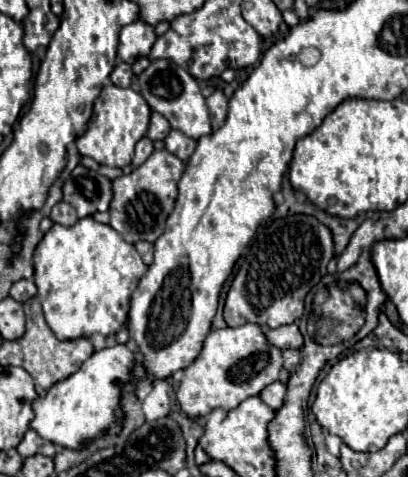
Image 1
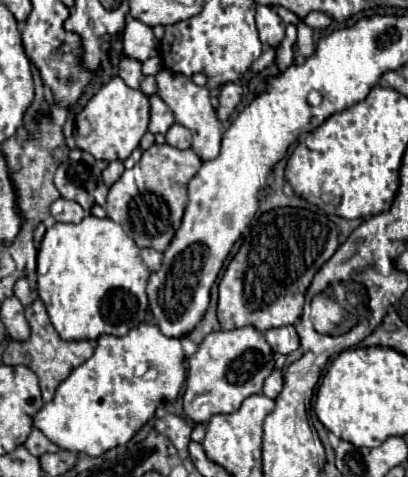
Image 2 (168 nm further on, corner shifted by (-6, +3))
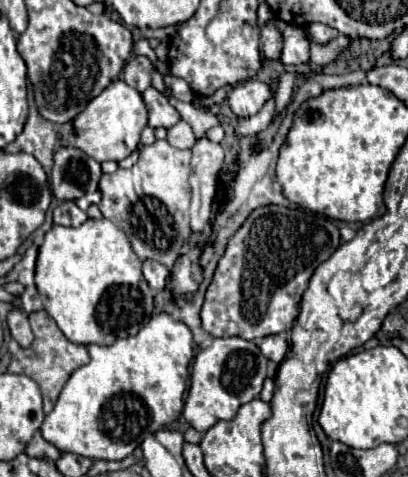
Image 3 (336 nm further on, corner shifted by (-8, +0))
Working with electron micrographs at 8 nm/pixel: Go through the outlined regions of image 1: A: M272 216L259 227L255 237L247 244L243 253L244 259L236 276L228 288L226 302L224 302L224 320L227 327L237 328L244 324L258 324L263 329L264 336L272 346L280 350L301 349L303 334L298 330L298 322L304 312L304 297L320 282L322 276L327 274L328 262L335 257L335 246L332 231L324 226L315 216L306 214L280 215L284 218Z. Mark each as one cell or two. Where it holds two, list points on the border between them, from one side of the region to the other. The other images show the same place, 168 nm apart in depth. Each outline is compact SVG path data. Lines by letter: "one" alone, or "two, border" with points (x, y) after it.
A: two, border (296, 323), (285, 323), (273, 328), (264, 326), (262, 328)

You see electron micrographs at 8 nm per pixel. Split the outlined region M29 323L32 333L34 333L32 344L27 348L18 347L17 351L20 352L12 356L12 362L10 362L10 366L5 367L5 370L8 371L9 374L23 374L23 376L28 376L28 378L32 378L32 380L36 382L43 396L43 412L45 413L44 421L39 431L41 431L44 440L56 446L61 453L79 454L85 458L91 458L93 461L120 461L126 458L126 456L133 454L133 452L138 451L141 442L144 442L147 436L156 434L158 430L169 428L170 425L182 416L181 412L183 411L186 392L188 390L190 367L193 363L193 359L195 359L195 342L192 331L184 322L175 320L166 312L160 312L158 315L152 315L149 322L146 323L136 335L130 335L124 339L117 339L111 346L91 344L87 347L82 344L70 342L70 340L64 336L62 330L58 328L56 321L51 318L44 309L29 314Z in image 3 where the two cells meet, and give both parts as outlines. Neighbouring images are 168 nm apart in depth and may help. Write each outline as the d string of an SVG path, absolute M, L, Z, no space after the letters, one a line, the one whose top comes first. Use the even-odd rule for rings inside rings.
M44 309L29 314L29 323L32 333L34 333L32 344L27 348L18 347L17 351L20 352L12 356L12 362L10 362L10 366L5 367L5 370L9 374L23 374L23 376L28 376L36 382L43 396L43 412L47 415L54 409L58 395L66 385L70 375L80 366L88 364L90 355L86 346L70 342L62 330L58 328L56 321Z
M166 312L152 315L136 335L117 339L111 346L87 346L90 362L77 368L66 381L54 409L44 417L39 429L42 437L61 453L79 454L93 461L120 461L133 454L147 436L169 428L182 416L190 367L195 359L194 346L190 327Z

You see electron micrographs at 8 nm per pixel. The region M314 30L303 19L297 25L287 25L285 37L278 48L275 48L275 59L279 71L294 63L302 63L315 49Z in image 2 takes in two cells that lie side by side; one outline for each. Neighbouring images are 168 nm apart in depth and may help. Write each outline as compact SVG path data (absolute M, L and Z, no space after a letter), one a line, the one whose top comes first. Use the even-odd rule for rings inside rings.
M303 19L298 21L297 28L297 40L295 44L295 56L294 63L302 63L305 56L309 56L315 49L315 42L313 32L314 30L307 25Z
M287 25L285 30L285 37L278 48L275 48L275 59L277 60L277 66L279 71L283 71L283 68L291 65L295 56L295 44L297 40L297 28L296 25Z

